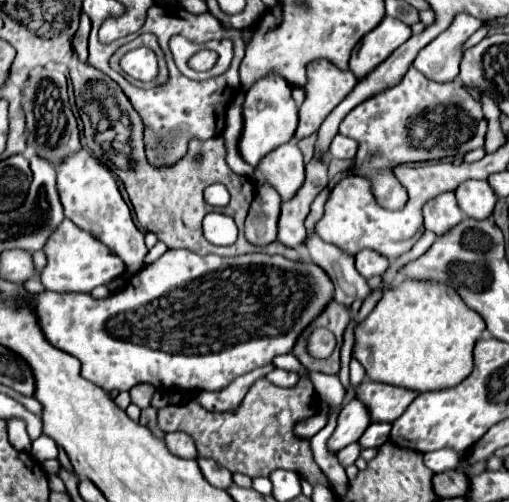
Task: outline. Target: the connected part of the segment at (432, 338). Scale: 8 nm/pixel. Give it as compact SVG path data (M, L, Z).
M406 280L394 290L386 290L368 318L356 326L354 356L364 366L366 376L374 382L394 384L414 392L430 392L440 388L446 390L460 384L462 378L470 374L472 348L474 342L482 336L484 328L484 320L474 310L470 310L452 288L436 282Z

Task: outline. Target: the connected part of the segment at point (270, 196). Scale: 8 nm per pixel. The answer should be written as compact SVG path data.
M262 184L256 188L254 202L250 204L250 212L246 216L246 238L252 244L268 244L276 240L276 222L280 214L280 194Z

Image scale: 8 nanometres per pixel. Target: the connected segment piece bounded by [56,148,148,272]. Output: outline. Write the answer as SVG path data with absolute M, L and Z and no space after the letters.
M78 150L64 158L64 162L56 164L58 176L58 194L64 206L66 218L70 218L80 230L92 234L96 240L104 242L114 254L122 258L126 264L126 272L138 272L144 266L144 258L148 248L144 244L144 234L136 228L130 208L124 202L114 174L104 166L98 158L94 158L88 150Z

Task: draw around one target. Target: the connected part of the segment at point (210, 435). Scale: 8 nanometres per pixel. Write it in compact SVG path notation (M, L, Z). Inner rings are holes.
M260 378L248 390L244 402L234 412L208 412L196 402L182 406L164 406L158 410L158 426L164 432L186 432L194 438L198 458L212 458L232 474L248 474L250 478L269 476L276 468L290 468L302 474L310 484L322 482L328 486L320 468L316 466L308 440L300 440L292 434L298 420L304 420L318 412L318 400L314 386L308 378L300 378L294 388L278 388L266 378ZM276 424L276 434L264 434L266 426Z

